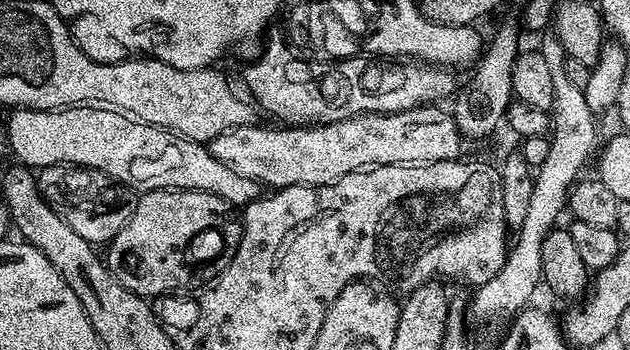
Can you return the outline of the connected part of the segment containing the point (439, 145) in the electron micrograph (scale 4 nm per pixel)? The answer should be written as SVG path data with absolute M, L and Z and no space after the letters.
M427 104L418 106L414 110L405 110L404 112L396 112L395 114L380 114L377 112L363 112L355 114L352 118L345 118L339 122L323 122L321 124L311 124L309 126L295 126L293 128L274 128L278 130L269 130L266 126L249 126L243 124L237 126L235 130L224 132L220 136L216 136L208 143L208 154L215 158L220 165L224 166L227 171L239 174L241 177L248 177L256 184L266 185L266 188L285 188L288 186L327 186L336 180L340 180L344 176L354 174L358 170L373 170L376 166L426 166L429 162L453 162L459 157L458 154L462 150L464 138L459 133L458 126L454 123L454 115L449 109L443 108L438 104Z

